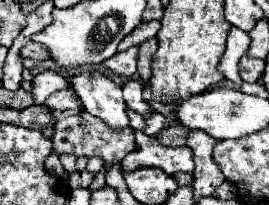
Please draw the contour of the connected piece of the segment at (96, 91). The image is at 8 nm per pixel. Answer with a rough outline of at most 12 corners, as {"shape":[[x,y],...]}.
{"shape":[[103,72],[71,76],[85,110],[129,124],[121,86]]}

